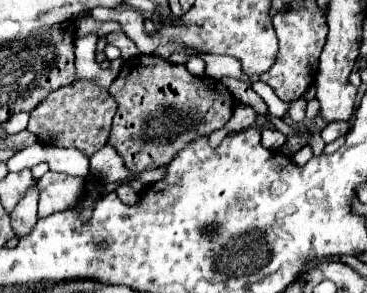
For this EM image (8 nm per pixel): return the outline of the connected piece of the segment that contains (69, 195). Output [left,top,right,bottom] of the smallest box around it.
[37,170,83,218]

